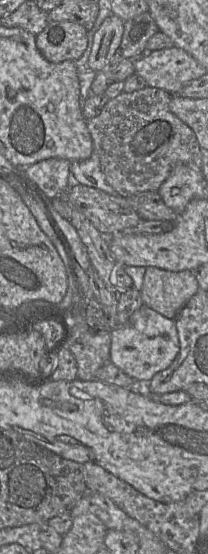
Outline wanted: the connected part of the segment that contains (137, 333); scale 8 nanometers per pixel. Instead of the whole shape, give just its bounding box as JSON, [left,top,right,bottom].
[110,305,180,383]

